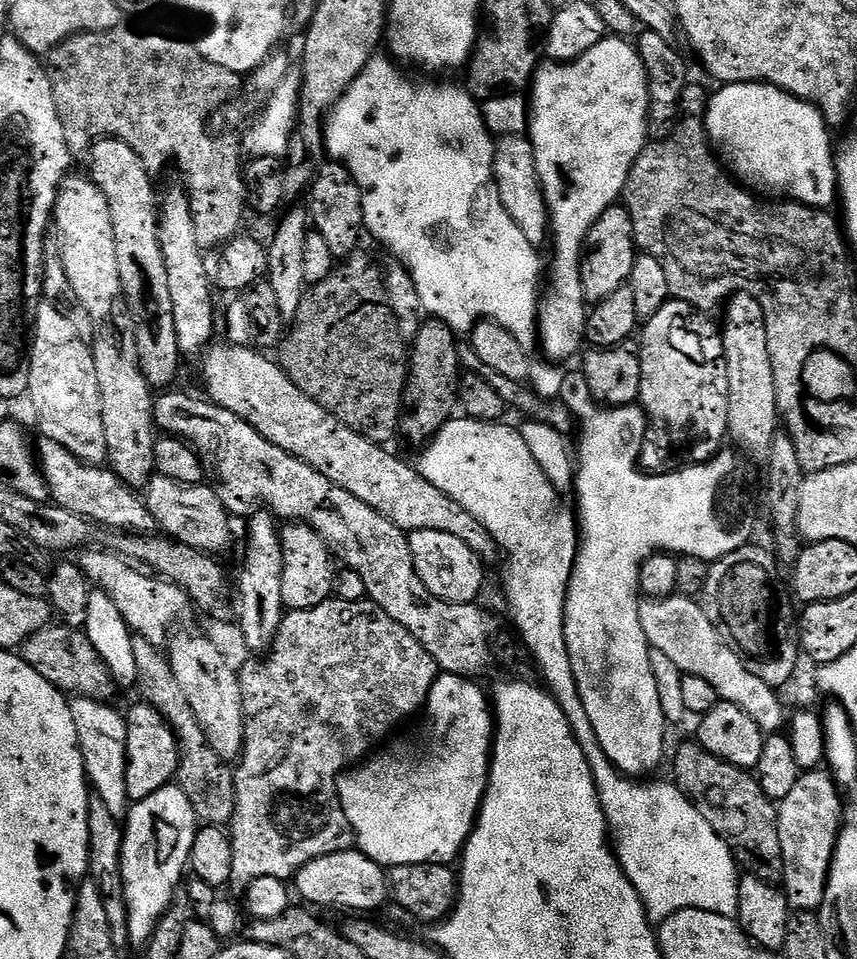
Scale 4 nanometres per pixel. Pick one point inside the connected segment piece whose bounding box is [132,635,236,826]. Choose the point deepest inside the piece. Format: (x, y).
(205, 778)

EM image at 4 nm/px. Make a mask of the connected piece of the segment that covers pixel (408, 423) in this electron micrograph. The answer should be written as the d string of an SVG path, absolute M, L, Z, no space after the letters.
M425 319L411 341L407 357L408 385L404 387L404 406L398 432L410 443L423 446L438 434L438 430L442 430L447 420L453 419L458 408L458 386L462 369L457 333L441 320Z

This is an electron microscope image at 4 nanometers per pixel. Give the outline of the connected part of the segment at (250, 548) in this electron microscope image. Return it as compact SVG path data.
M267 510L257 511L247 524L248 545L244 548L244 565L240 568L240 636L252 651L249 653L266 654L286 615L282 602L281 529L277 517Z

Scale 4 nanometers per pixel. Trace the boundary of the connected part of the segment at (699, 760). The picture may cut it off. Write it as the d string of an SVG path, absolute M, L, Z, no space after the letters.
M699 742L684 744L672 760L672 776L680 793L726 842L737 865L747 875L767 884L779 885L784 879L782 842L778 839L777 805L764 795L751 771L734 766L706 751Z

